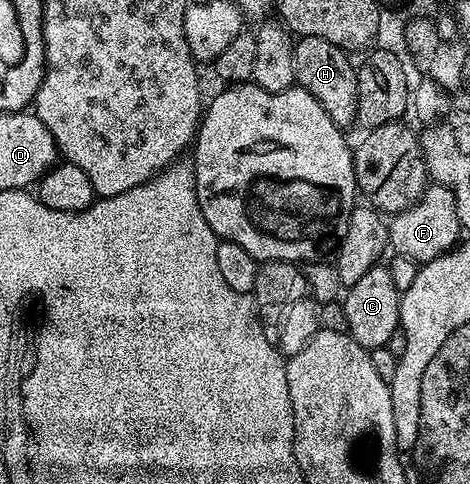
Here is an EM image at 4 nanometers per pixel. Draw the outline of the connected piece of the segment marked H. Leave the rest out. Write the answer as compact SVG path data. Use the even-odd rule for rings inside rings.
M314 36L300 37L293 45L293 53L295 54L295 78L299 87L307 90L307 94L311 94L311 98L315 98L315 102L319 102L323 110L327 110L327 118L331 118L331 122L335 122L342 130L348 129L348 124L352 125L357 119L357 68L349 61L350 53L323 38Z

